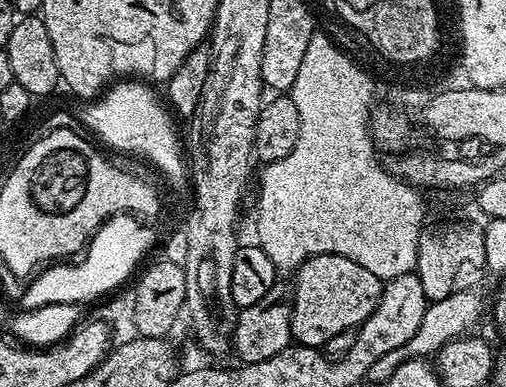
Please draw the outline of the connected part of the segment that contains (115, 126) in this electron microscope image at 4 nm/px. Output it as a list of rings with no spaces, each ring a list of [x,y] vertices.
[[[143,80],[116,81],[98,98],[84,105],[87,107],[83,110],[83,118],[81,114],[81,122],[96,134],[94,137],[104,147],[112,146],[113,149],[124,150],[127,154],[140,154],[145,161],[152,162],[167,177],[168,184],[175,191],[186,191],[189,162],[185,157],[184,143],[183,146],[179,143],[179,134],[174,126],[176,123],[168,107],[161,101],[160,95],[158,98],[150,89],[154,90]]]

